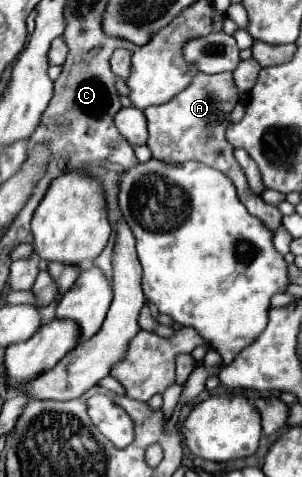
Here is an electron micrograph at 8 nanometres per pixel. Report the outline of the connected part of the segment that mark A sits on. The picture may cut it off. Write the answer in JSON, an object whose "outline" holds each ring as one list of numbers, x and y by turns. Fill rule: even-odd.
{"outline":[[197,73,187,89,177,93,171,101,163,105,151,105,143,113,147,117,149,127,149,139,147,147,151,149,153,157,165,163,185,163,185,161,199,161,209,167,219,169,225,173,235,189,239,201,247,207,247,211,255,217,259,217,269,231,277,231,281,227,281,213,275,205,267,205,259,195,255,195,245,179,245,173,241,171,239,163,233,157,233,145,225,141,225,129,229,125,229,115,239,101,237,87,233,83,233,73,219,73,219,75,207,75]]}

